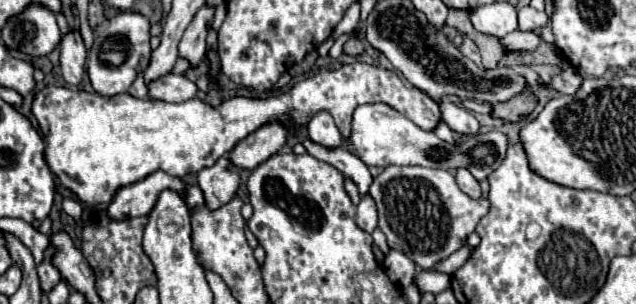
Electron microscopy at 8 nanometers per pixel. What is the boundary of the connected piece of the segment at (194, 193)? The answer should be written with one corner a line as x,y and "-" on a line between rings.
187,176
185,178
187,180
187,198
185,198
185,202
189,204
189,208
195,208
195,206
201,206
203,202
205,202
205,198
203,198
203,190
193,182
191,184
191,176

